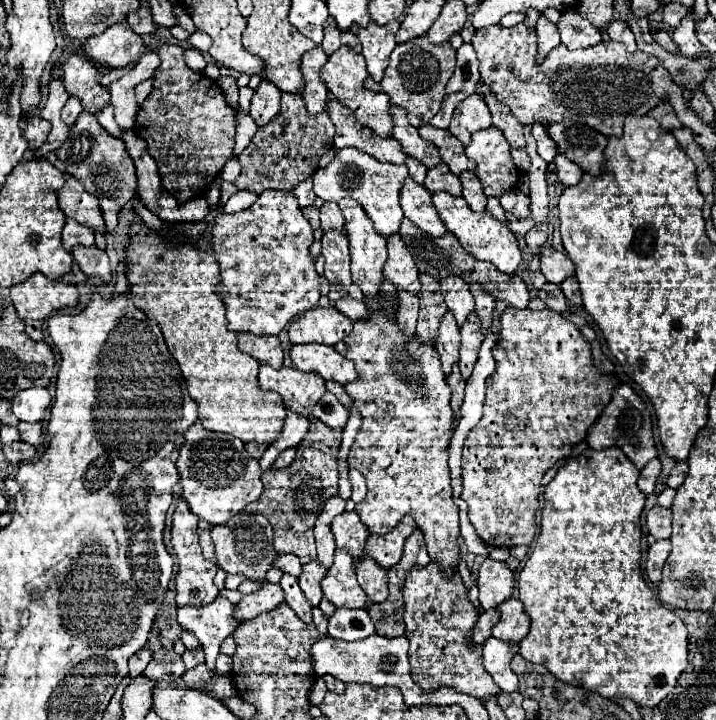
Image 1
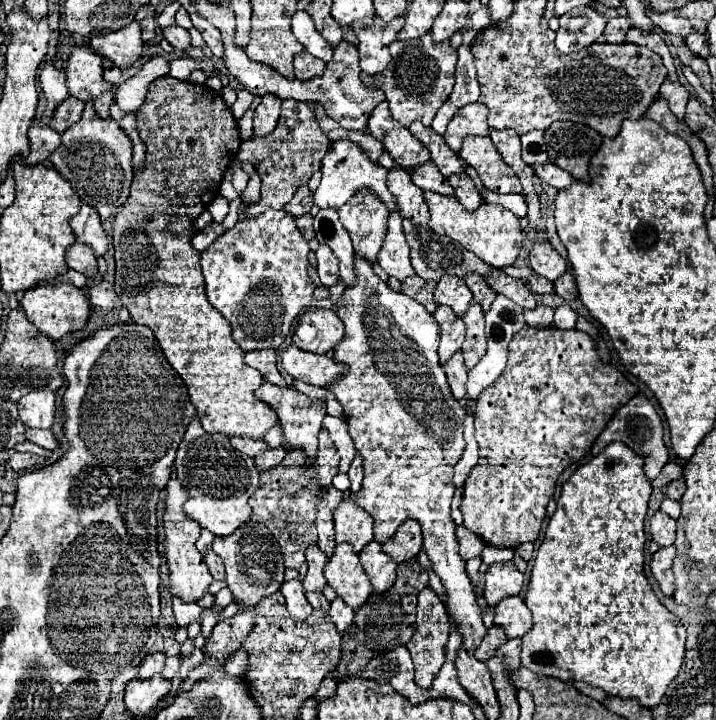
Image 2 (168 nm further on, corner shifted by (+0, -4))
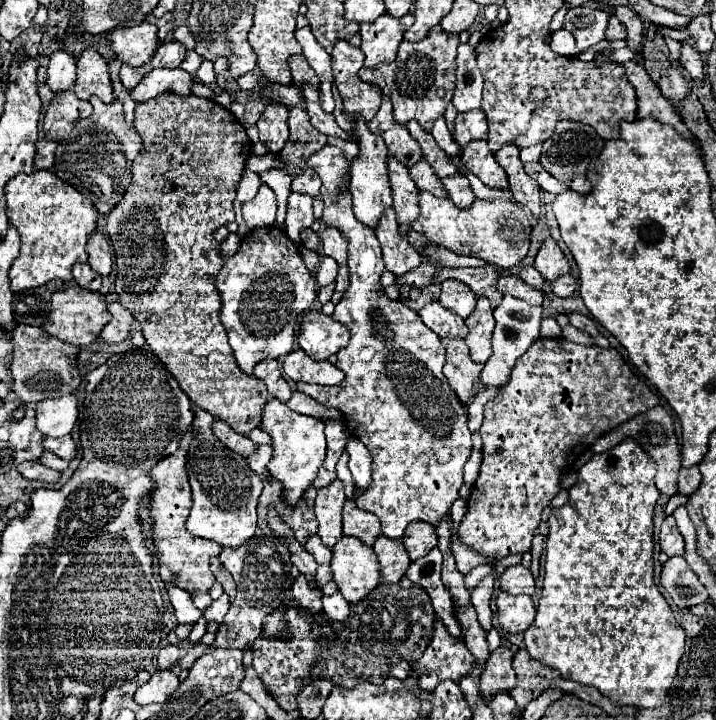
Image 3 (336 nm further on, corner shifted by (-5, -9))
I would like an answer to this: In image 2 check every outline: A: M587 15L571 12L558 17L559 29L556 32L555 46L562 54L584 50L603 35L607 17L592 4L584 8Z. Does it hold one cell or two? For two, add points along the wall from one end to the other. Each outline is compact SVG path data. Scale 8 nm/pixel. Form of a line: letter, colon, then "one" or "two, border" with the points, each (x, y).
A: one

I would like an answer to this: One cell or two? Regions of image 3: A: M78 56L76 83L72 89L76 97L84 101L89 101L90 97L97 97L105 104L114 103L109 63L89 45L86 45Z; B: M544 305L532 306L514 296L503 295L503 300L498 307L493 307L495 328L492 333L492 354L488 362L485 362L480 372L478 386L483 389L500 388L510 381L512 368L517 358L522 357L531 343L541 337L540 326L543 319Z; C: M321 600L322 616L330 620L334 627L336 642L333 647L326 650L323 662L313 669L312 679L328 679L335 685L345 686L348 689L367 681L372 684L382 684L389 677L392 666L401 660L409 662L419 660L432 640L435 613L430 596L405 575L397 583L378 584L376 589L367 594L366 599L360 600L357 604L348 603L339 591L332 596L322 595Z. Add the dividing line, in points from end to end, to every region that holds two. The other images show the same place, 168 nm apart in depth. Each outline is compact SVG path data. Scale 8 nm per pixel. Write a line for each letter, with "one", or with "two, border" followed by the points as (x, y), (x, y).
A: one
B: one
C: two, border (351, 604), (349, 606), (349, 614), (341, 621), (330, 620)

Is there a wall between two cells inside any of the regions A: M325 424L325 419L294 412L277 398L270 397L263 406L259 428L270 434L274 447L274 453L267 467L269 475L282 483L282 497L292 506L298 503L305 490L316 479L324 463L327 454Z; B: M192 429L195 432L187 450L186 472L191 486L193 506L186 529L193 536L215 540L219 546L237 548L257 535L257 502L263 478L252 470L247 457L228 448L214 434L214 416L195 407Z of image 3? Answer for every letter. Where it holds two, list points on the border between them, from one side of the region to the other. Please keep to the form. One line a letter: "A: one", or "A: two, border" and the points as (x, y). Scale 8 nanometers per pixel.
A: one
B: one

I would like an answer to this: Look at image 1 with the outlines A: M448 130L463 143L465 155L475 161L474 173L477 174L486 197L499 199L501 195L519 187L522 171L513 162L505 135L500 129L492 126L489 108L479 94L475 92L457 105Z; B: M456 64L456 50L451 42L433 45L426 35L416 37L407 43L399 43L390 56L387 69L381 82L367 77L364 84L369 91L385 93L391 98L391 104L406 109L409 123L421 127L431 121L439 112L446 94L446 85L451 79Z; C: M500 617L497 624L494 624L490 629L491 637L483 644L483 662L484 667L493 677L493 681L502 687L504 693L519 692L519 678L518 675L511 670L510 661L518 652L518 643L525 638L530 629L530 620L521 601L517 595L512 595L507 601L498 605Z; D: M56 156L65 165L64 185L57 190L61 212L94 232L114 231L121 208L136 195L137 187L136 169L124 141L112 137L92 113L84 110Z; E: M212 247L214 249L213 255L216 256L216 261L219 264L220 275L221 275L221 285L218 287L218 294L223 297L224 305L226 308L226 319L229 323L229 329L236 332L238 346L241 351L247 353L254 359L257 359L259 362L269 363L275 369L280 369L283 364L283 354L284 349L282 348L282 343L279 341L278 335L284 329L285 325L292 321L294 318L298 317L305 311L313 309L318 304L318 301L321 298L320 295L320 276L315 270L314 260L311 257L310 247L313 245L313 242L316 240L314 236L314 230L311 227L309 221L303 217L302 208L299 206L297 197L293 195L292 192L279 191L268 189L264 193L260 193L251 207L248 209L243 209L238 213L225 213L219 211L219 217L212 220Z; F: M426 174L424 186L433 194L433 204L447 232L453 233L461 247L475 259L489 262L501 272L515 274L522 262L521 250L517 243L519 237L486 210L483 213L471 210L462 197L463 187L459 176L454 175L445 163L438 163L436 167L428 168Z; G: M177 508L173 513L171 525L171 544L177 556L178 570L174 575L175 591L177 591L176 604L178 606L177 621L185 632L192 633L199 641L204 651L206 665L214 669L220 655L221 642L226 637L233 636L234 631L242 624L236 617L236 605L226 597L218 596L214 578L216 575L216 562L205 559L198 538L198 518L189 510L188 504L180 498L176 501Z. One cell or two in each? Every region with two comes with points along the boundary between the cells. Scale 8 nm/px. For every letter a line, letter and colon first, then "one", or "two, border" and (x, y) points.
A: two, border (491, 126), (477, 130), (471, 136), (469, 144), (465, 147)
B: one
C: two, border (491, 636), (504, 642), (517, 644)
D: two, border (65, 172), (75, 176), (97, 198), (101, 219), (107, 231)
E: two, border (236, 332), (247, 331), (255, 334), (277, 336)
F: two, border (433, 194), (437, 191), (445, 191), (454, 196), (461, 197)
G: two, border (217, 595), (213, 600), (201, 606), (185, 605), (178, 607)

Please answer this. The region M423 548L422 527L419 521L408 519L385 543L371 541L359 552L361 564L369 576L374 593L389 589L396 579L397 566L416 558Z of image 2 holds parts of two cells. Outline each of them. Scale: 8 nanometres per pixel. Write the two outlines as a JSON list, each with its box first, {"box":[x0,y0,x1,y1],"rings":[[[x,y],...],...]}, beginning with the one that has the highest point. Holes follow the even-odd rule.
[{"box":[383,519,423,564],"rings":[[[408,519],[388,541],[383,544],[387,553],[397,564],[416,558],[423,548],[422,527],[419,521]]]},{"box":[359,541,397,593],"rings":[[[371,541],[359,552],[361,564],[369,576],[374,593],[389,589],[396,579],[397,562],[384,553],[383,544]]]}]

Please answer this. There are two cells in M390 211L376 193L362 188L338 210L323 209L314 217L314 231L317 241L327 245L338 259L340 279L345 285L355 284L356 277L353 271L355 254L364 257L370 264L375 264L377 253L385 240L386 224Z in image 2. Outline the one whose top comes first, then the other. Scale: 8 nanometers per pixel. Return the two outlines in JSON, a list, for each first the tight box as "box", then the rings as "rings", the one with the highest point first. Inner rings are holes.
[{"box":[338,188,390,264],"rings":[[[362,188],[338,209],[343,227],[351,236],[355,254],[375,264],[377,253],[385,240],[390,214],[376,193]]]},{"box":[314,209,355,285],"rings":[[[323,209],[314,217],[314,231],[317,241],[327,245],[338,259],[340,279],[345,285],[355,284],[353,271],[355,251],[351,236],[343,227],[338,210]]]}]

